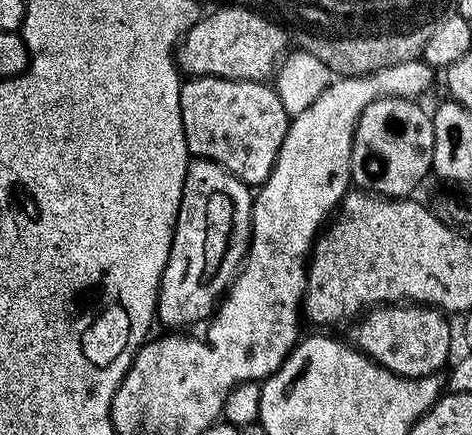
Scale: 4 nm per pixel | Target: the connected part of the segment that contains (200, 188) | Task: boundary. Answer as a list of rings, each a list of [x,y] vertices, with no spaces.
[[[192,159],[187,166],[187,177],[183,183],[183,197],[175,219],[175,233],[163,278],[159,281],[157,320],[168,324],[168,329],[183,330],[186,324],[206,321],[214,313],[221,297],[238,276],[240,267],[247,258],[251,246],[251,206],[253,192],[232,172],[222,168],[215,160]]]

